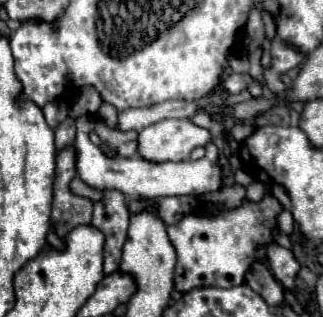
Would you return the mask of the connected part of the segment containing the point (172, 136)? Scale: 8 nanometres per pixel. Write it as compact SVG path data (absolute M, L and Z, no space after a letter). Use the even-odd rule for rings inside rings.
M164 119L160 123L148 125L138 133L138 153L142 159L152 163L166 163L166 161L188 161L190 151L194 147L206 145L210 141L210 133L202 127L196 127L190 119Z

